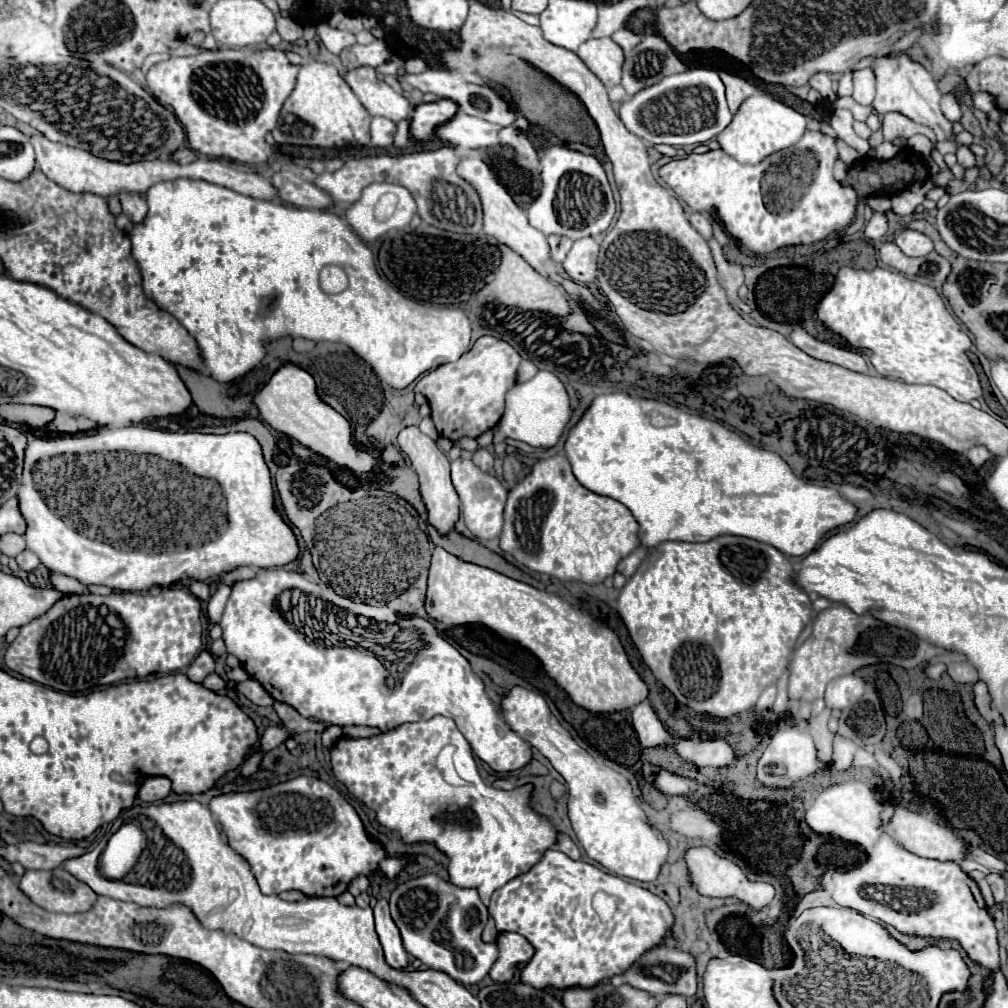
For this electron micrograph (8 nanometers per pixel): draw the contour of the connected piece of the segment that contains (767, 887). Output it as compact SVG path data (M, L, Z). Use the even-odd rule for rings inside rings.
M708 846L688 848L686 854L684 854L684 860L686 860L690 882L698 890L698 894L702 894L702 896L708 896L708 898L736 898L736 900L752 906L754 910L762 910L764 906L768 906L774 900L774 894L776 892L774 892L774 886L772 884L748 880L746 874L742 872L742 868L738 864L734 864L728 858L718 856Z

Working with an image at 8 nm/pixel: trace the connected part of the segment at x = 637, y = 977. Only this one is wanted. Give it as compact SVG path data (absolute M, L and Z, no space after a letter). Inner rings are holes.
M654 948L646 952L626 974L612 978L614 986L630 984L634 988L646 990L654 996L666 996L666 994L680 994L680 996L694 996L698 990L698 976L696 976L696 958L688 952L682 952L678 948Z

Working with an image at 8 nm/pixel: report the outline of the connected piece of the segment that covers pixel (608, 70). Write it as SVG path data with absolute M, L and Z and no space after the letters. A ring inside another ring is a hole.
M590 38L578 48L576 54L604 82L606 88L620 84L624 56L622 48L612 38Z

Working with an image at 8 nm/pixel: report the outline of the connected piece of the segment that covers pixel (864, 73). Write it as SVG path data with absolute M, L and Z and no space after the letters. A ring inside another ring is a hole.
M872 68L854 70L852 72L852 80L854 80L854 94L852 94L852 98L858 104L872 104L874 94L876 94L876 78L874 78Z

